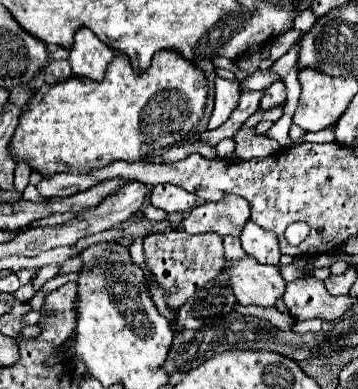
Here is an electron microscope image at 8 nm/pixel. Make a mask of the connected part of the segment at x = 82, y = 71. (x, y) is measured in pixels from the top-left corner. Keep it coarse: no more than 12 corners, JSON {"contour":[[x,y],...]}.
{"contour":[[87,26],[75,32],[75,76],[101,80],[113,50]]}

